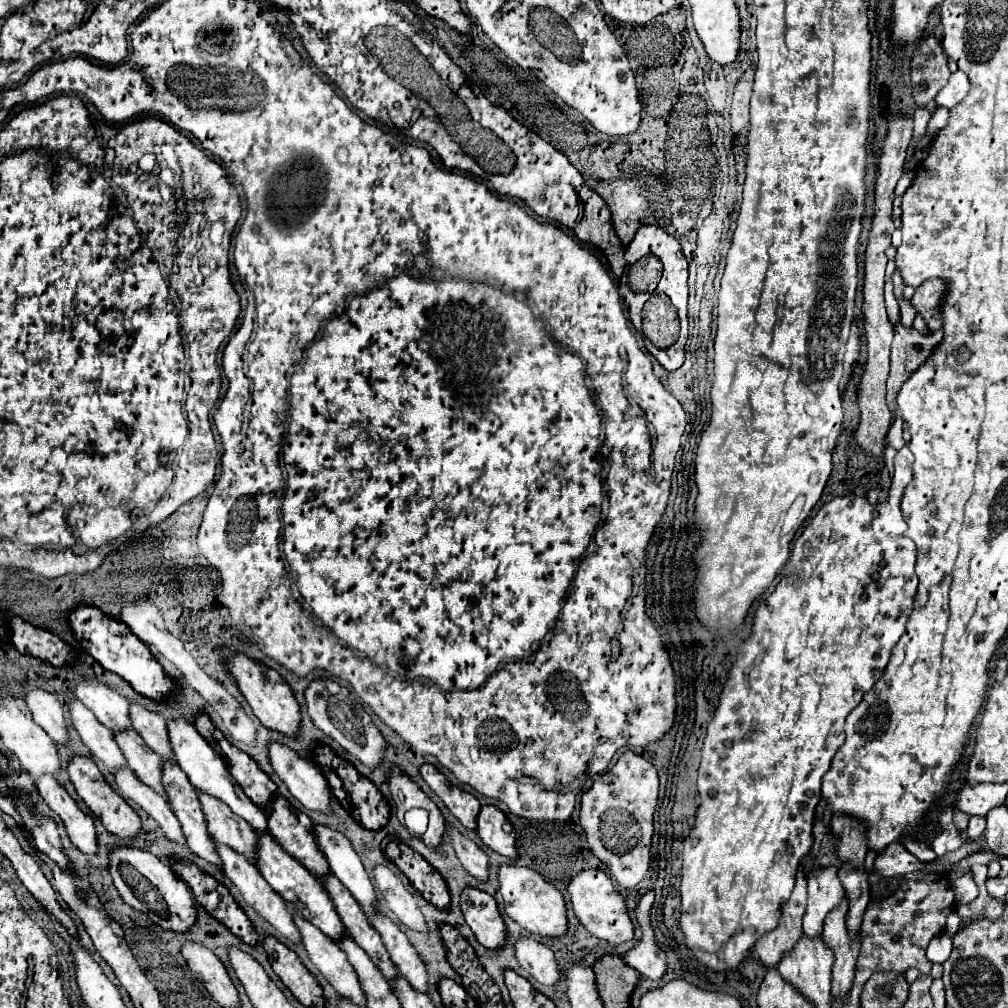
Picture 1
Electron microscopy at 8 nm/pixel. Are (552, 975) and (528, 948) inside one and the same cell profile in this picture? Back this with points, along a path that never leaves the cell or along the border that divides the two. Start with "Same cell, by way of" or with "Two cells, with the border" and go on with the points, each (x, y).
Same cell, by way of (542, 963)

